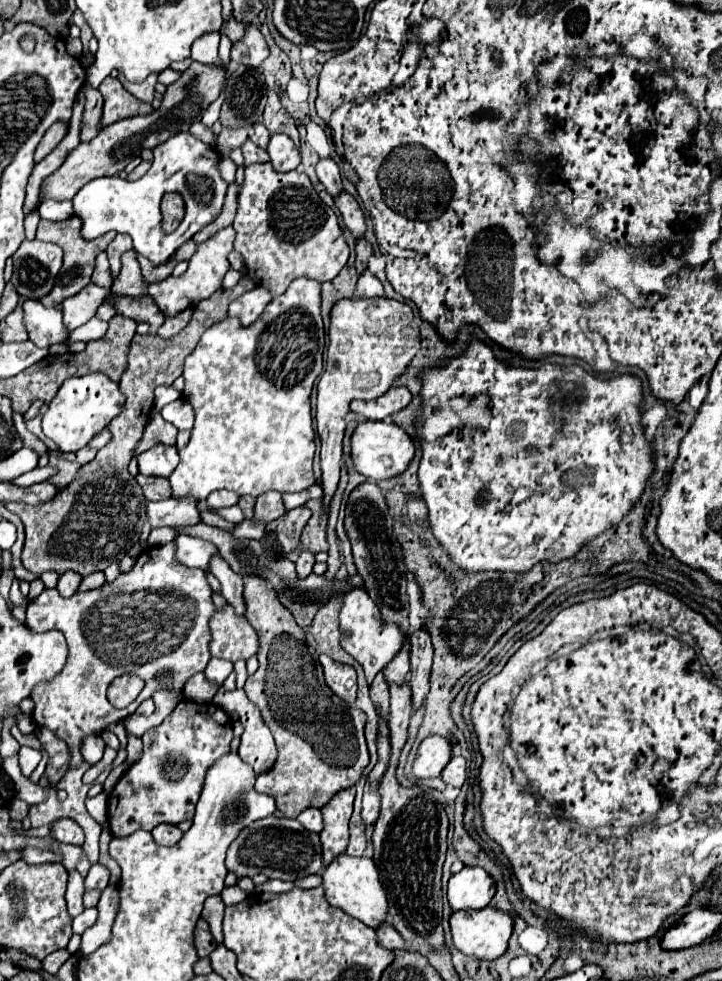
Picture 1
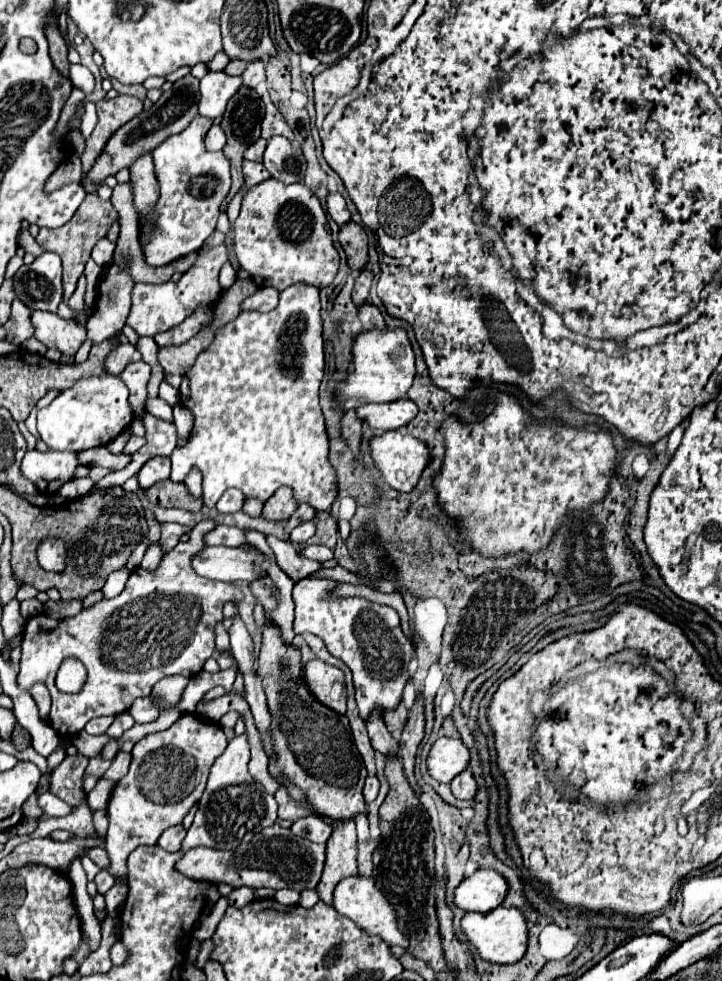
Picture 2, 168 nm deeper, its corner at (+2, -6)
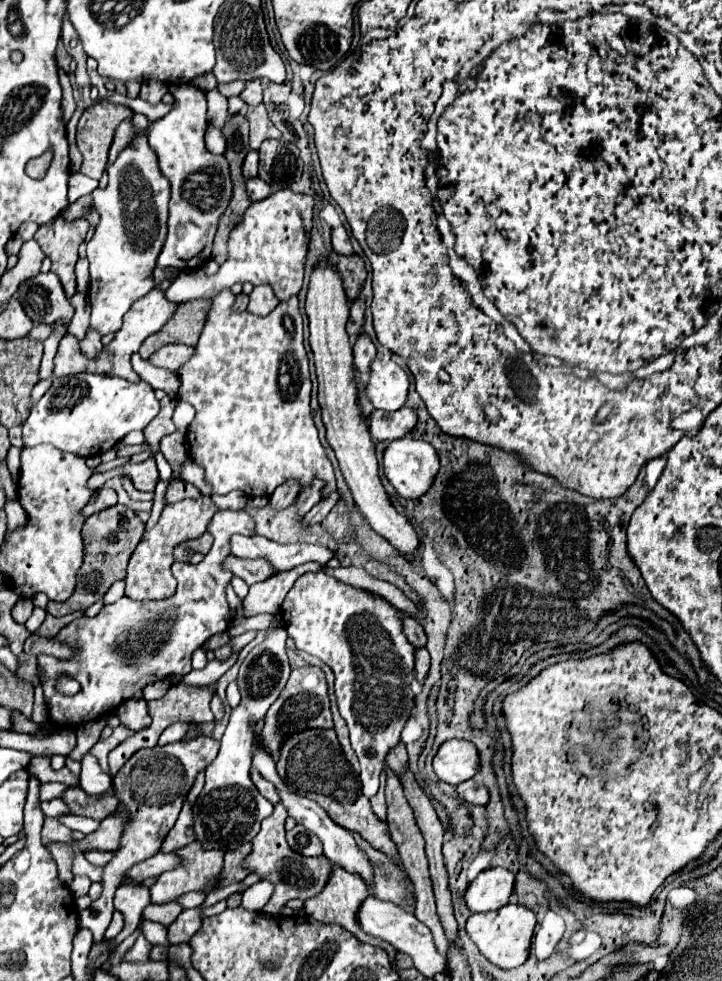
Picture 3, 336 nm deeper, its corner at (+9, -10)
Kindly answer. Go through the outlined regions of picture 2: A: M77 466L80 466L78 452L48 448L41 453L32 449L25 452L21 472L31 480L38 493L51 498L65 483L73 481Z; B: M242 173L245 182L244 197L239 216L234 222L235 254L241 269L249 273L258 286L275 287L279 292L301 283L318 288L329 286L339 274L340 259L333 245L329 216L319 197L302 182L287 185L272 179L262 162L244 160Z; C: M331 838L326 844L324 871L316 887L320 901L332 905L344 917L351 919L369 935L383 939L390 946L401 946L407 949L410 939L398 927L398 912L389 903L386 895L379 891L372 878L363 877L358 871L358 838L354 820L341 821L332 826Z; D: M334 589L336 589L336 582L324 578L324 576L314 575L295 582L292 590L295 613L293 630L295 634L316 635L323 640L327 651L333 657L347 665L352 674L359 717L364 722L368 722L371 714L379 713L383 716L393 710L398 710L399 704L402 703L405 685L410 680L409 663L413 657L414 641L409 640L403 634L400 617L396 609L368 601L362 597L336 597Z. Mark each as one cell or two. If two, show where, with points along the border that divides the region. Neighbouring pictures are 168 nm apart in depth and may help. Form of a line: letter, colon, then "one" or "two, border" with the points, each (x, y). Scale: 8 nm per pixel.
A: one
B: two, border (270, 178), (257, 184), (244, 191)
C: two, border (358, 874), (343, 878), (334, 887), (333, 905)
D: one

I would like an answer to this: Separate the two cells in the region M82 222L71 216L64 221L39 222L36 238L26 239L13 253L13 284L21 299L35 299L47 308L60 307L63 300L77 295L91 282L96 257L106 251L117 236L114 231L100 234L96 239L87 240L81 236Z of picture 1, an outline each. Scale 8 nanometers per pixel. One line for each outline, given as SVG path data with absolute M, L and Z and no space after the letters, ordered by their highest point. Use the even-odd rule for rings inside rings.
M71 216L64 221L48 221L43 220L39 222L38 229L36 231L36 238L61 247L62 253L64 253L63 264L61 270L55 278L55 282L49 294L44 295L39 299L40 303L47 308L60 307L63 300L77 295L82 289L86 289L87 285L91 282L91 274L95 268L96 257L100 255L101 251L106 251L110 243L117 236L114 231L108 231L107 233L100 234L96 239L87 240L81 236L82 222L79 217Z
M26 239L13 253L13 284L21 299L39 300L51 292L64 253L55 243Z

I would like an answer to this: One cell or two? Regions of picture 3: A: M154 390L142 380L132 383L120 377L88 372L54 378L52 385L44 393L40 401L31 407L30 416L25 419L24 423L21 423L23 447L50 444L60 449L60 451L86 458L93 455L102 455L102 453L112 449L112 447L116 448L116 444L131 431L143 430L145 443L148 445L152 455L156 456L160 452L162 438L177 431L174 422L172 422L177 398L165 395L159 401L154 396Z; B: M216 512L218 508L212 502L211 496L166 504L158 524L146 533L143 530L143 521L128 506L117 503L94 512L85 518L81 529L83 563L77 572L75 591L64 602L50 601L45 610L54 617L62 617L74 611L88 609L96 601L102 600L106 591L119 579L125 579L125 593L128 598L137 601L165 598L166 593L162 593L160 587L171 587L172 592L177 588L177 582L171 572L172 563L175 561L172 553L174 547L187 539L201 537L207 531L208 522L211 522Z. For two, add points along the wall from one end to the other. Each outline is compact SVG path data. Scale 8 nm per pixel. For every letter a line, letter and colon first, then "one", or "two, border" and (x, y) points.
A: two, border (159, 401), (158, 412), (143, 429)
B: two, border (144, 533), (129, 556), (124, 575), (125, 578)

